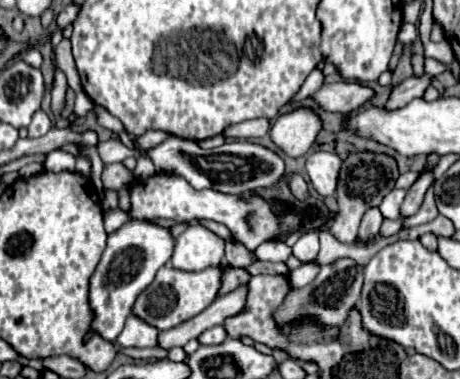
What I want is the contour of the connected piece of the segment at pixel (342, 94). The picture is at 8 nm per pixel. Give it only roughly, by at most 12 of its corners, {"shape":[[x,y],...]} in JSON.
{"shape":[[359,82],[325,84],[317,102],[331,112],[353,112],[375,96]]}

